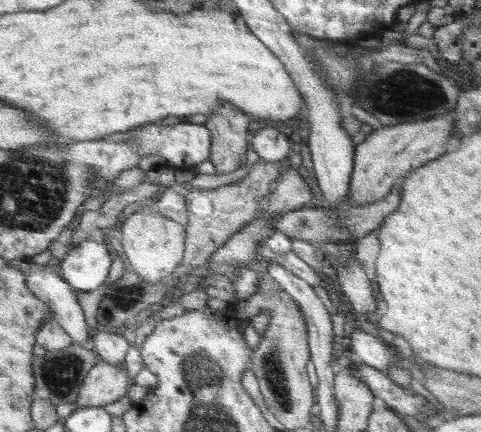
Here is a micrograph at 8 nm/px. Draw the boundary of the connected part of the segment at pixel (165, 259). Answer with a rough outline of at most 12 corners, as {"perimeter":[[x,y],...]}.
{"perimeter":[[155,205],[126,217],[118,237],[149,285],[184,259],[184,225]]}

